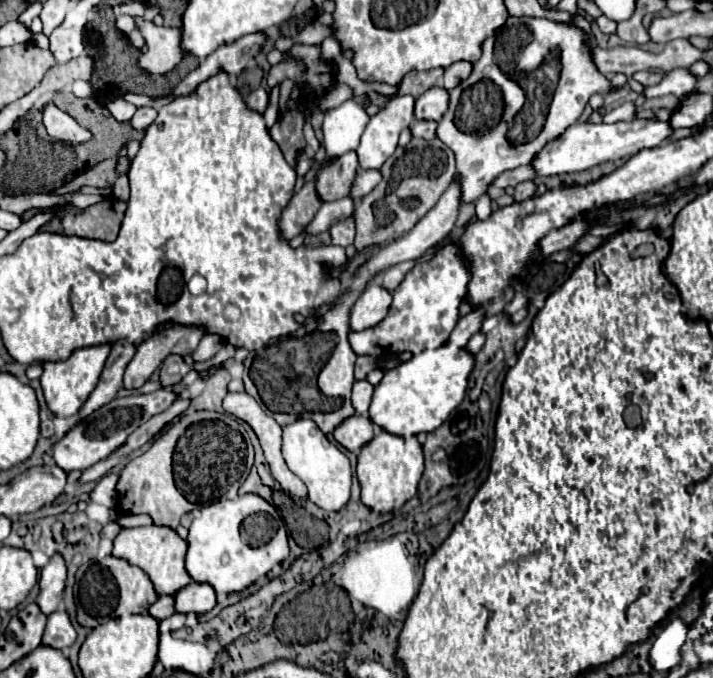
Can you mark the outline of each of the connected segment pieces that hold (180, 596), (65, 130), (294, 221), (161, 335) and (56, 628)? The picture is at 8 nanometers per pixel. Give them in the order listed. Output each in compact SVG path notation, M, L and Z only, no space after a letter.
M191 582L175 594L175 612L205 614L215 606L215 590L209 584Z
M53 102L43 106L43 126L53 140L65 142L69 146L79 146L91 138L91 132L79 126L67 112L59 110Z
M311 178L289 202L289 206L283 210L283 218L281 218L281 236L283 238L295 238L299 236L307 222L311 222L311 218L315 218L319 206L321 206L321 198L317 196L315 190L315 178Z
M165 326L155 336L151 336L147 342L143 342L133 360L129 362L125 376L123 376L123 388L135 390L141 388L149 376L161 366L163 358L169 354L193 354L201 336L205 334L203 328L189 328L189 326Z
M59 610L47 618L47 626L45 626L41 644L57 648L57 650L65 650L75 642L75 638L77 638L77 634L75 634L73 624L69 622L67 612Z

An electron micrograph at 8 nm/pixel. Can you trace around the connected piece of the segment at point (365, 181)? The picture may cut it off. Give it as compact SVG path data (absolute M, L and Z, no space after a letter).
M357 170L357 176L353 180L351 196L353 198L363 198L367 196L379 182L381 182L381 172L379 170Z

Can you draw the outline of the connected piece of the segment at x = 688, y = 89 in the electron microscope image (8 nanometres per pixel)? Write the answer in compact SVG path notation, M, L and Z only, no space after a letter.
M671 70L665 80L657 86L649 86L645 88L645 98L655 98L655 96L665 96L665 94L675 94L677 98L683 98L687 94L691 94L695 90L697 78L693 74L689 74L689 70Z

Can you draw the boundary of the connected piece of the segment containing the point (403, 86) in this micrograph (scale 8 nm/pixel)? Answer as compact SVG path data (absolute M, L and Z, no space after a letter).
M435 68L435 70L427 70L427 72L409 72L401 84L397 86L397 94L395 96L401 96L401 94L411 94L413 98L417 98L419 94L423 94L425 90L429 90L431 86L441 86L441 80L443 80L443 70L441 68Z

